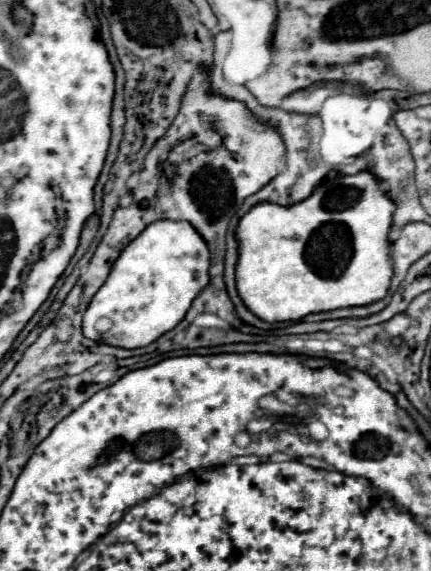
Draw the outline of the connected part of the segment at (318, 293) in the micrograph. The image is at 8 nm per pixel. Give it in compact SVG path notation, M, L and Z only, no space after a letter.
M369 171L327 179L305 201L291 207L277 207L275 203L255 205L237 227L237 239L241 239L237 291L243 303L259 319L277 323L299 321L309 313L369 305L383 299L393 275L389 257L393 211L395 203L381 191L381 185Z

